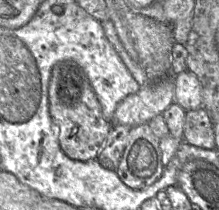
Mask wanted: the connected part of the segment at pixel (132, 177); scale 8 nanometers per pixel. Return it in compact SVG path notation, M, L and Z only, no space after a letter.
M148 123L131 127L116 170L126 186L133 190L143 190L161 178L164 166L159 141Z

